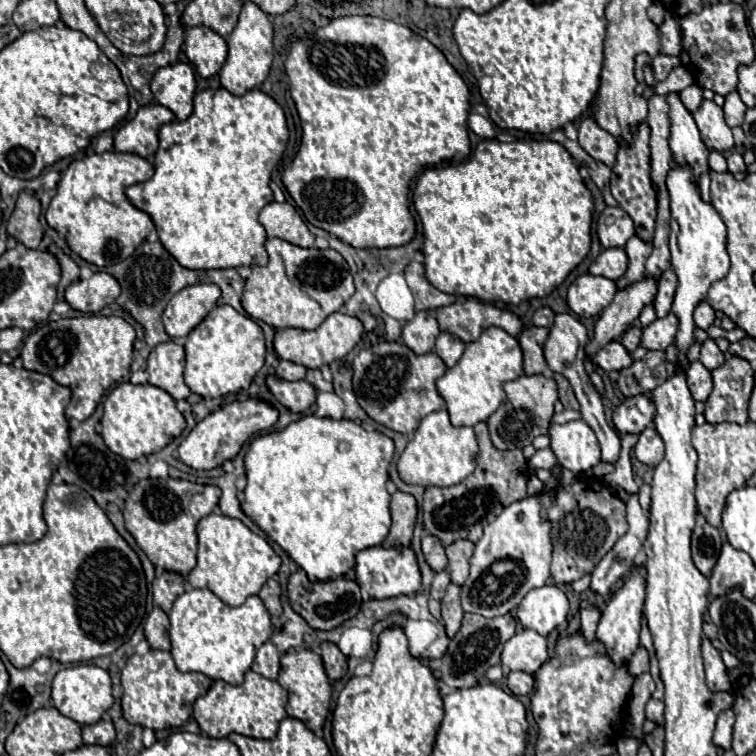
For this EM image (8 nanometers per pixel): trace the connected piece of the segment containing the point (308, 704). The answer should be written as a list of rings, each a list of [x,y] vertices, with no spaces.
[[[296,649],[282,655],[282,669],[278,675],[278,683],[288,691],[288,705],[286,711],[290,717],[304,721],[308,729],[314,733],[322,731],[322,725],[328,717],[328,709],[332,697],[332,686],[328,681],[328,675],[324,671],[324,663],[320,655],[312,649]]]

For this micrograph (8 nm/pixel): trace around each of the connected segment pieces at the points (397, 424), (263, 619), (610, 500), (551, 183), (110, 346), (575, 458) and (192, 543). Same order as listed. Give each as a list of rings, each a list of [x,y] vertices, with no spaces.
[[[382,341],[376,347],[362,349],[354,363],[354,393],[360,407],[380,425],[410,435],[416,431],[422,417],[444,409],[444,399],[436,391],[436,379],[448,369],[434,353],[416,355],[402,341]]]
[[[190,589],[182,593],[170,611],[172,659],[178,671],[200,671],[210,679],[222,679],[230,685],[242,685],[256,649],[270,639],[272,623],[258,595],[250,595],[242,605],[230,607],[210,589]]]
[[[598,479],[568,485],[554,501],[546,501],[546,517],[552,521],[552,579],[556,583],[572,583],[600,563],[614,543],[628,531],[626,505],[616,493]]]
[[[484,139],[476,145],[474,153],[456,165],[448,165],[448,167],[432,167],[426,169],[416,183],[414,189],[414,207],[420,215],[422,227],[424,227],[424,267],[426,267],[426,277],[428,281],[450,295],[464,295],[464,297],[474,297],[478,301],[486,301],[486,303],[512,303],[518,305],[520,301],[532,299],[532,297],[544,297],[548,293],[552,293],[566,277],[568,273],[588,255],[590,251],[590,229],[592,229],[592,213],[594,213],[594,197],[590,193],[590,189],[584,185],[576,163],[572,161],[570,153],[554,141],[516,141],[516,143],[502,143],[496,139]]]
[[[80,315],[38,325],[20,351],[22,365],[30,371],[46,373],[60,385],[72,387],[72,399],[66,407],[68,419],[88,419],[102,395],[128,375],[134,359],[134,327],[116,315]]]
[[[582,421],[550,425],[550,449],[558,463],[574,473],[584,473],[600,463],[600,445],[594,431]]]
[[[144,479],[138,481],[128,495],[124,507],[126,529],[134,535],[148,559],[162,569],[176,573],[190,573],[196,565],[198,535],[196,525],[202,517],[210,515],[220,501],[216,485],[198,485],[184,479]]]

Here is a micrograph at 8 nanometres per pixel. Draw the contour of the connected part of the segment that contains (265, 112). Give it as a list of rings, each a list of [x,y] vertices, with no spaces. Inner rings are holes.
[[[224,87],[218,89],[204,89],[198,91],[194,97],[194,111],[188,119],[184,121],[170,121],[160,129],[160,147],[154,155],[154,175],[138,185],[132,185],[126,189],[128,199],[142,209],[144,213],[148,213],[156,225],[156,231],[160,235],[162,245],[176,257],[176,261],[180,265],[184,265],[186,269],[228,269],[228,267],[240,267],[240,265],[266,265],[268,263],[268,253],[264,249],[264,241],[266,241],[266,231],[258,221],[258,213],[260,209],[272,201],[272,189],[270,189],[270,173],[272,169],[278,165],[282,153],[286,151],[286,143],[288,143],[288,127],[286,127],[286,117],[282,107],[264,91],[260,89],[250,89],[244,95],[232,95],[230,91],[226,91]]]

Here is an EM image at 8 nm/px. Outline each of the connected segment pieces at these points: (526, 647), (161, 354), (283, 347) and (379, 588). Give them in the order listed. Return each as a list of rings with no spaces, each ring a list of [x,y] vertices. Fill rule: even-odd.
[[[522,629],[512,635],[502,651],[502,665],[510,671],[534,673],[544,661],[548,661],[546,637],[534,629]]]
[[[176,341],[156,345],[148,355],[146,371],[150,375],[148,383],[168,391],[176,401],[190,395],[190,389],[184,383],[184,347]]]
[[[332,313],[314,331],[304,331],[304,329],[280,329],[280,331],[276,331],[274,349],[276,349],[280,359],[296,361],[298,365],[304,365],[308,369],[320,369],[322,365],[328,365],[336,359],[346,357],[360,341],[362,331],[364,331],[364,327],[356,317],[346,315],[346,313]]]
[[[370,547],[364,549],[356,555],[356,577],[360,585],[370,585],[368,593],[372,599],[386,599],[386,597],[396,597],[396,595],[412,595],[420,589],[422,577],[420,577],[420,567],[416,561],[416,555],[410,547]]]

